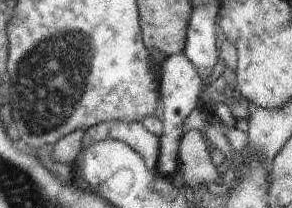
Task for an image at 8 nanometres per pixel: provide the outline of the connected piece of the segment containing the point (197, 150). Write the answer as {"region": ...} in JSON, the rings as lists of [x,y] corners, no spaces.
{"region":[[[189,130],[181,136],[177,165],[180,166],[184,185],[194,191],[207,187],[220,176],[211,162],[209,145],[209,139],[197,130]]]}

